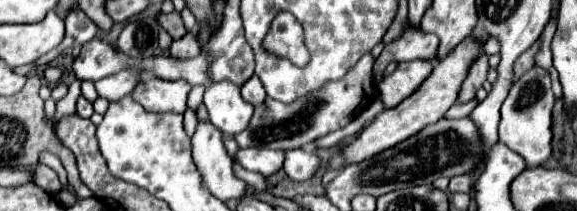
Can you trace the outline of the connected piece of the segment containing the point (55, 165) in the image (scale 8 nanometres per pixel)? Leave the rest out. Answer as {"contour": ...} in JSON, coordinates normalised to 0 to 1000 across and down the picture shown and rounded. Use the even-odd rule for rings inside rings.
{"contour":[[[71,725],[68,773],[75,773],[75,782],[81,782],[81,791],[88,791],[88,801],[102,829],[102,858],[107,867],[107,900],[116,900],[116,815],[109,801],[106,763],[102,763],[95,735],[88,735],[88,725]]]}

